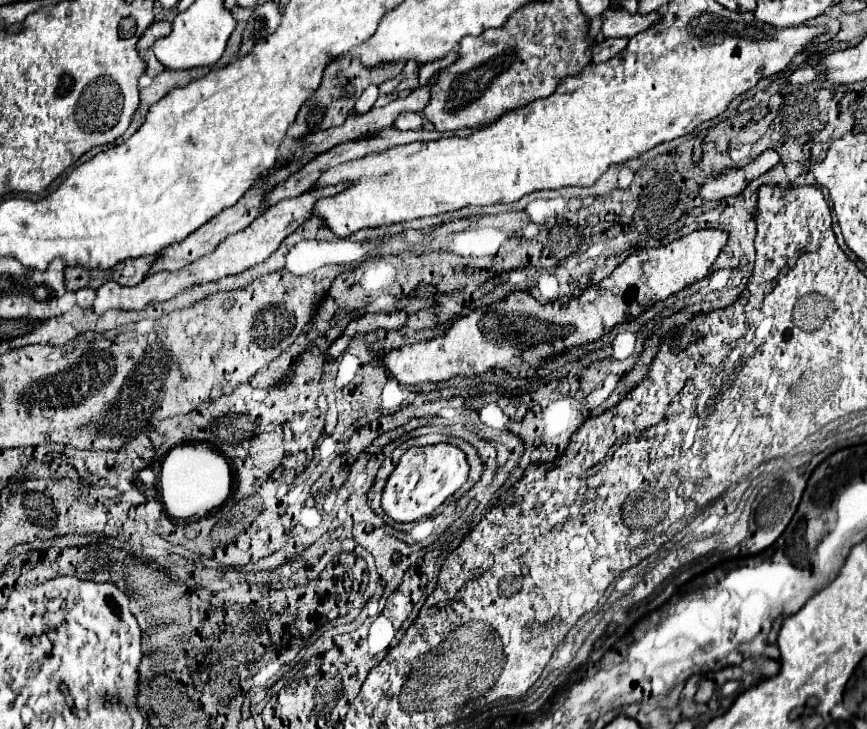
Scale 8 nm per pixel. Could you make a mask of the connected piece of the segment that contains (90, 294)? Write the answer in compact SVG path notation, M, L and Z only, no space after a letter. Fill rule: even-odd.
M80 289L76 293L76 302L80 307L93 308L93 301L96 296L96 291L93 289Z

